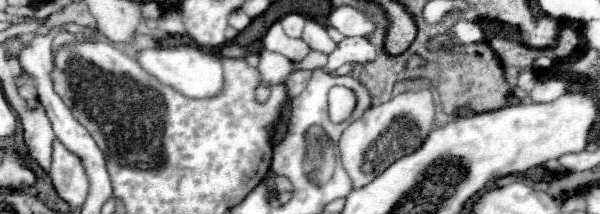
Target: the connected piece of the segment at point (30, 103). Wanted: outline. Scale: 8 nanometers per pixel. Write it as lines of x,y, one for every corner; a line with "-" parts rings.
21,72
21,76
17,76
17,92
19,96
25,100
29,110
35,110
39,104
39,96
37,96
37,82
33,76
29,76
29,72

